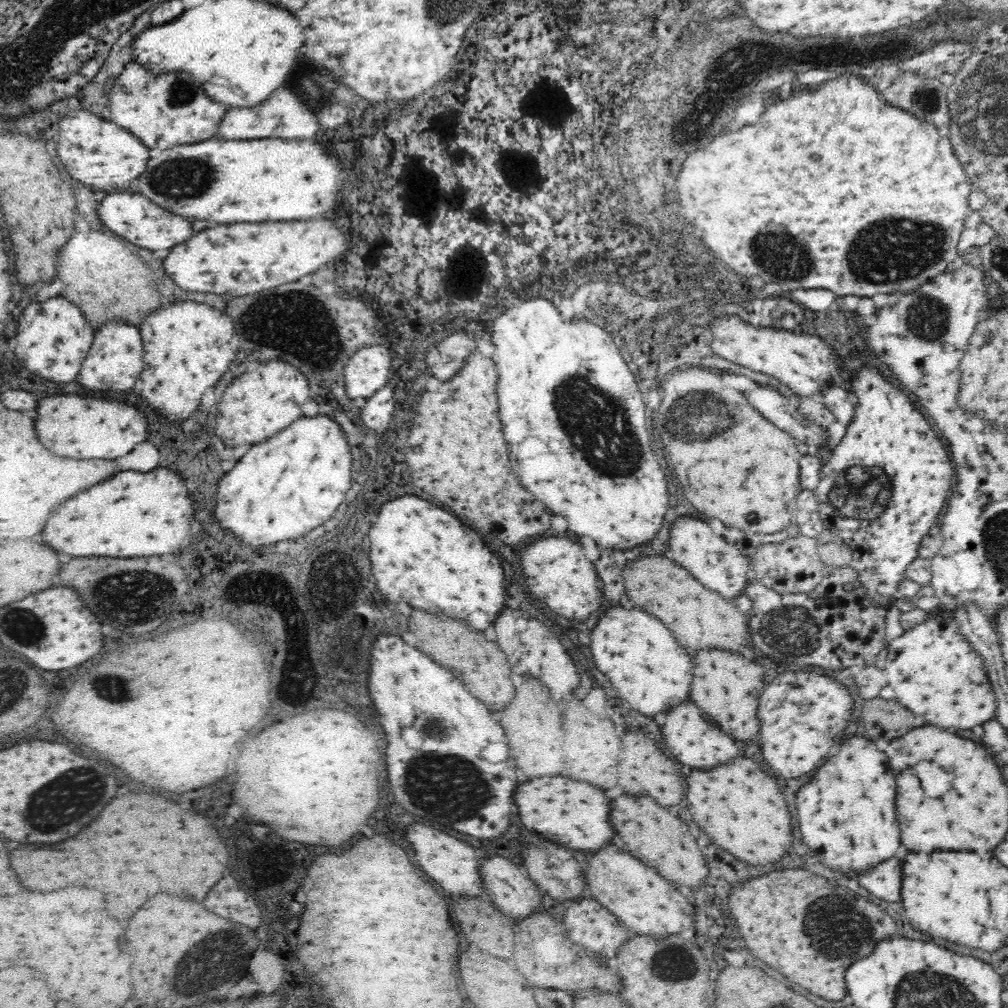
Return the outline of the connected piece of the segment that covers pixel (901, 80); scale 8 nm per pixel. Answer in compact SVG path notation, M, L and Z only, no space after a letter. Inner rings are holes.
M902 69L892 82L888 82L888 87L880 96L890 106L906 110L916 118L940 128L949 127L946 91L947 86L938 77L926 77Z

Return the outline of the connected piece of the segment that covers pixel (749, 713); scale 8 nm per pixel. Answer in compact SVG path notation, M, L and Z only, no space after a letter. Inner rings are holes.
M704 650L696 654L694 660L694 682L690 700L700 706L726 734L732 734L734 740L744 744L754 744L760 736L758 720L758 696L764 690L764 668L750 664L746 658L728 654L722 650Z

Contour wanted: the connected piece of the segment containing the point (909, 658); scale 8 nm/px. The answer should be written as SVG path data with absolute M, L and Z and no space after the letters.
M928 620L923 624L910 627L889 646L883 670L888 685L880 690L878 696L883 699L893 699L896 692L898 702L908 706L914 714L928 718L930 724L934 726L970 730L974 726L982 726L996 718L996 698L986 674L984 660L966 640L957 620Z

